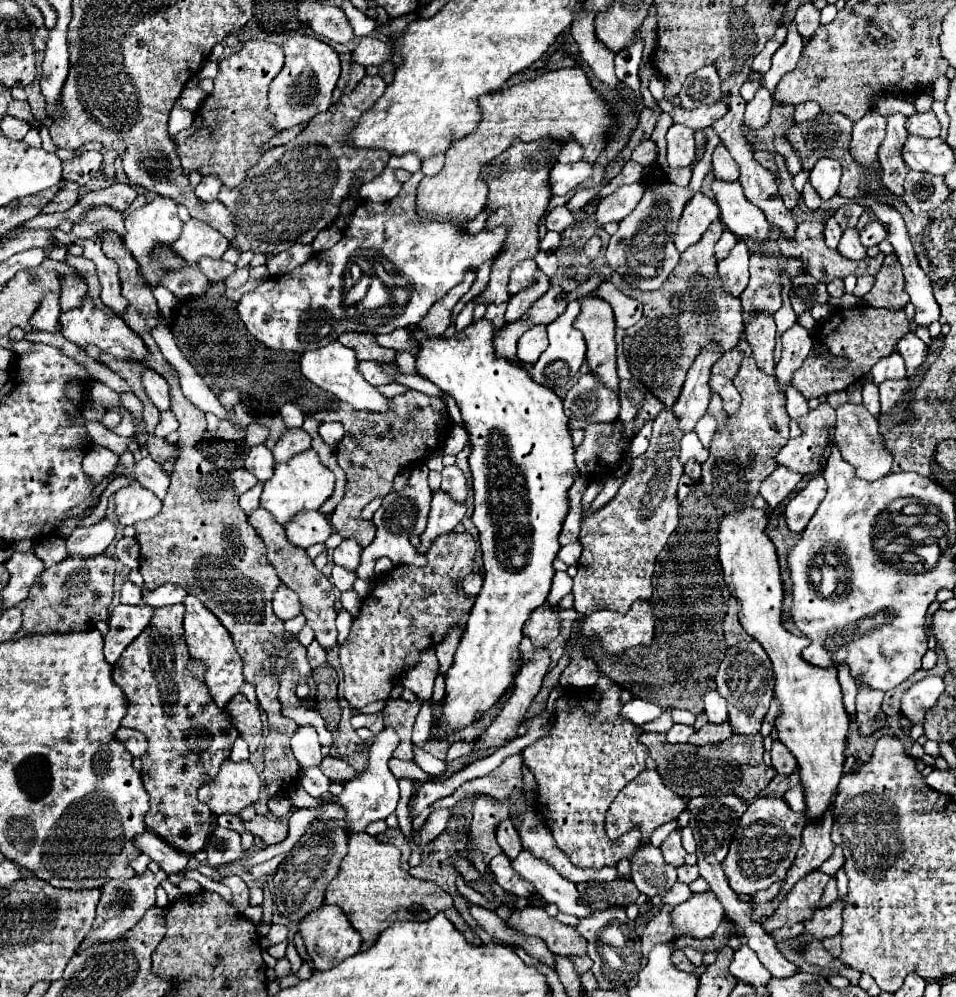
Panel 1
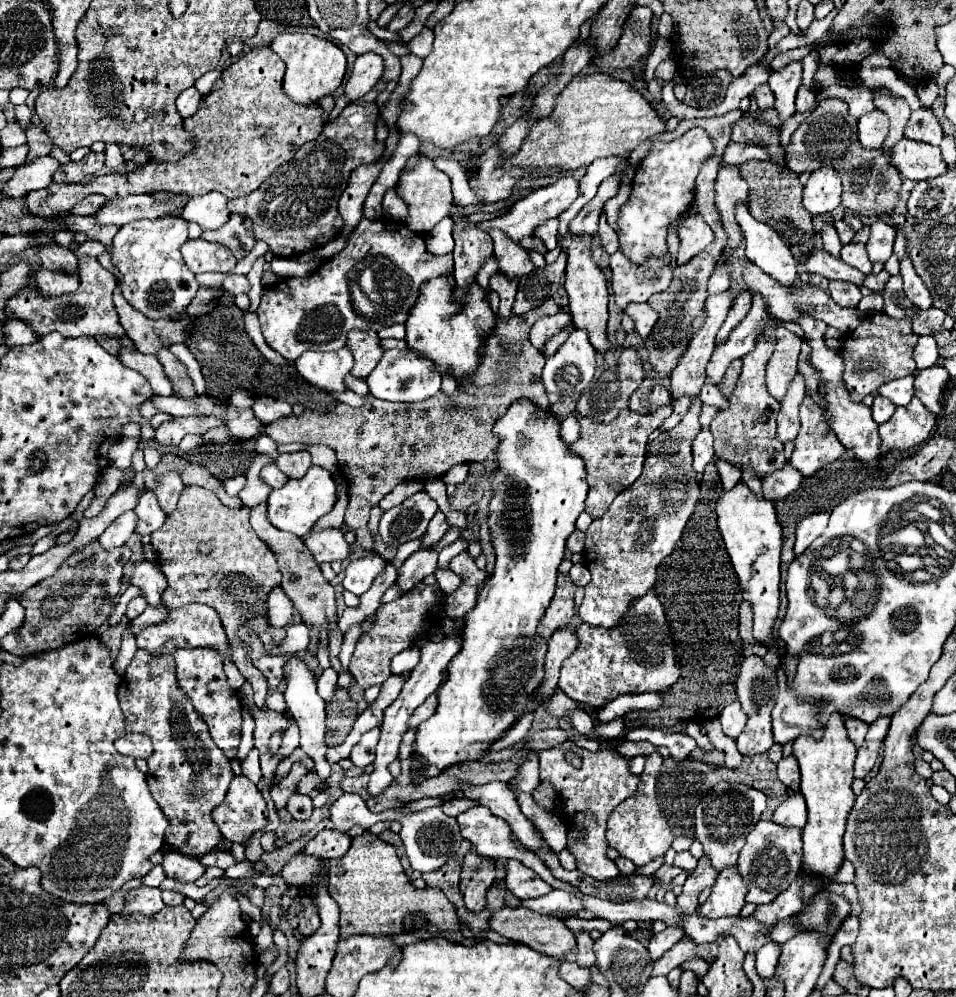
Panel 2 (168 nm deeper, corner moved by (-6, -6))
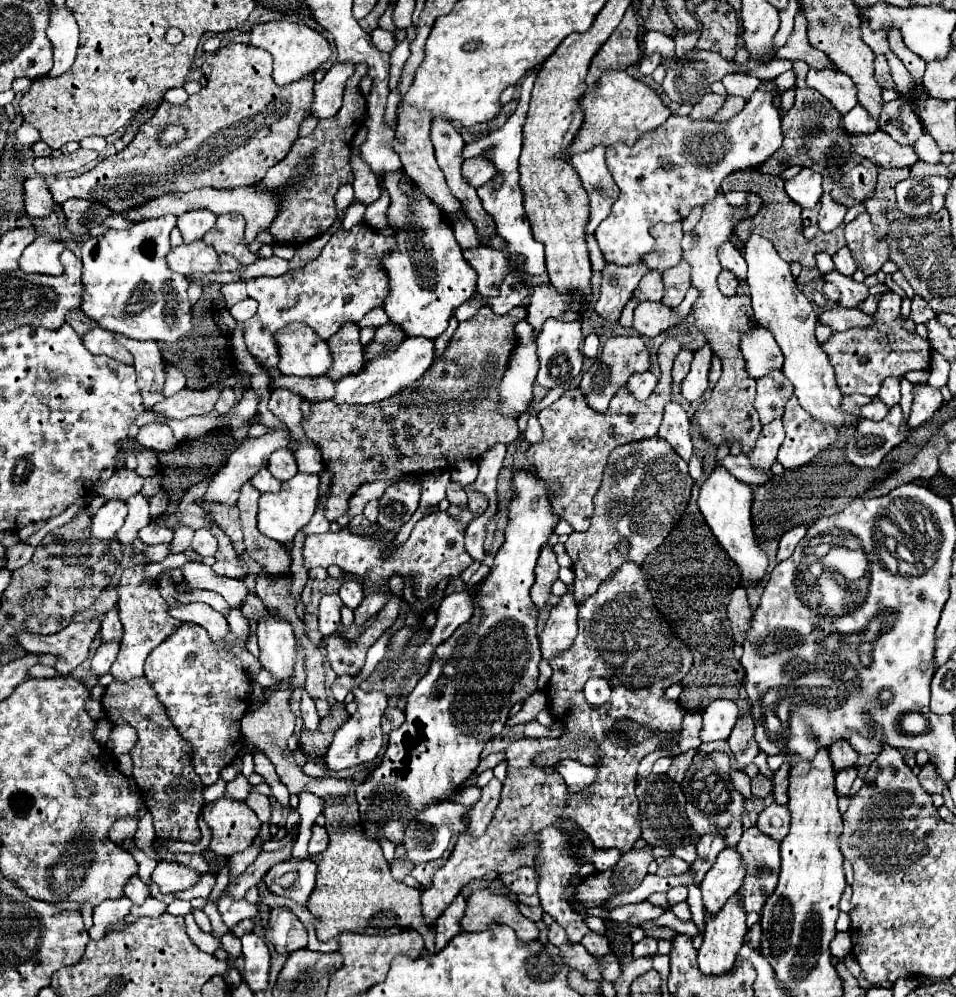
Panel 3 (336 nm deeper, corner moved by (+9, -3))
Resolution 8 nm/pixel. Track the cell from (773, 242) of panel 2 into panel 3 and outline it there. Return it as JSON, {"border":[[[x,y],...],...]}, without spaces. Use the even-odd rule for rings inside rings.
{"border":[[[752,235],[746,241],[744,259],[748,263],[746,283],[750,285],[754,317],[760,325],[768,327],[780,345],[784,355],[782,371],[794,385],[794,395],[798,397],[800,405],[822,425],[832,425],[834,429],[856,425],[858,419],[852,413],[844,413],[842,409],[842,393],[836,383],[834,369],[822,345],[816,341],[816,309],[812,307],[810,299],[806,299],[798,289],[790,273],[790,265],[776,253],[776,247],[760,235]]]}

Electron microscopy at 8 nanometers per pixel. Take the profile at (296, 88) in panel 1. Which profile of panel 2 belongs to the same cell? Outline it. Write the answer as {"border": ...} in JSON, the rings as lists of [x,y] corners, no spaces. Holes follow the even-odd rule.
{"border":[[[279,34],[271,40],[271,50],[277,56],[281,56],[281,60],[287,64],[287,72],[283,80],[285,94],[299,104],[315,102],[327,94],[333,94],[343,82],[347,60],[343,50],[331,40],[313,34]]]}

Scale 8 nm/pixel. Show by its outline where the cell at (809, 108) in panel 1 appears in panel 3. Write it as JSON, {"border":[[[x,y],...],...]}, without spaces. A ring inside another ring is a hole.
{"border":[[[792,69],[776,77],[776,85],[778,85],[778,89],[780,89],[780,91],[790,89],[794,83],[796,83],[796,75],[794,75],[794,71],[792,71]]]}

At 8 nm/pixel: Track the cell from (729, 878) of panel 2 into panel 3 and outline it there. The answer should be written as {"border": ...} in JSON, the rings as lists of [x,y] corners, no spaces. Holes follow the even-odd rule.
{"border":[[[724,849],[712,869],[706,873],[704,881],[700,883],[704,909],[708,913],[718,913],[724,903],[740,889],[746,871],[742,859],[736,849]]]}

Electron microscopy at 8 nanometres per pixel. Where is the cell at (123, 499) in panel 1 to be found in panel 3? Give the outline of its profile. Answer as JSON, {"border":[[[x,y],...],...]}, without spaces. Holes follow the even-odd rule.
{"border":[[[142,493],[132,495],[126,501],[128,507],[128,517],[118,531],[118,541],[120,543],[132,543],[138,537],[138,531],[150,523],[150,513],[148,513],[148,499]]]}

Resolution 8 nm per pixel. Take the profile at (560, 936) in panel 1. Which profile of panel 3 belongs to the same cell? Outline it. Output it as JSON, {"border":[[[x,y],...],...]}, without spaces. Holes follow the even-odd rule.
{"border":[[[488,889],[476,891],[466,901],[460,925],[464,931],[482,931],[492,925],[508,925],[516,931],[520,941],[536,941],[540,935],[536,923],[526,919],[510,897],[494,895]]]}

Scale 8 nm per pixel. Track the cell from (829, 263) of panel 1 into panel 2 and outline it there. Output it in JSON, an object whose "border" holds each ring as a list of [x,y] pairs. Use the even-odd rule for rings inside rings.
{"border":[[[881,270],[877,276],[875,276],[875,274],[869,274],[869,276],[867,276],[867,280],[865,280],[865,286],[867,286],[867,288],[871,288],[871,290],[881,292],[881,290],[885,288],[887,280],[889,280],[889,274],[887,274],[885,270]]]}

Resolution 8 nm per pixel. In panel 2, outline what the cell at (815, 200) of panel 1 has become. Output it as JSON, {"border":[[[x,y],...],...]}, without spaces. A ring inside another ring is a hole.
{"border":[[[829,224],[829,226],[825,226],[825,230],[823,230],[823,248],[831,254],[831,256],[835,256],[835,258],[839,258],[839,252],[841,252],[841,242],[839,242],[839,236],[837,236],[837,232],[835,232],[835,226],[833,224]]]}

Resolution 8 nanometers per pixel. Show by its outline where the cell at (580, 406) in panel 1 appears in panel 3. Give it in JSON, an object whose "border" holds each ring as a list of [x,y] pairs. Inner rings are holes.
{"border":[[[616,335],[616,337],[610,337],[604,347],[602,347],[602,353],[596,357],[596,361],[592,363],[592,367],[582,375],[582,381],[580,381],[580,391],[584,393],[586,397],[586,403],[590,409],[598,411],[598,413],[604,413],[608,409],[608,403],[610,399],[616,395],[616,391],[628,383],[628,377],[632,377],[634,373],[642,373],[650,367],[650,355],[648,355],[648,349],[644,345],[644,341],[638,337],[638,335]]]}

